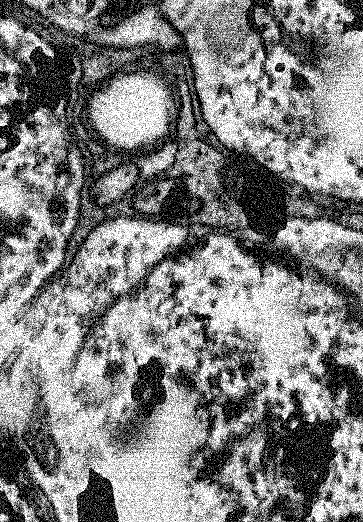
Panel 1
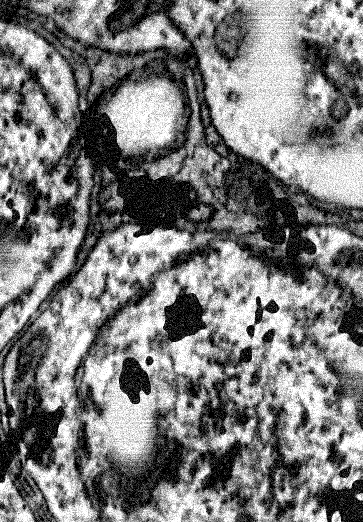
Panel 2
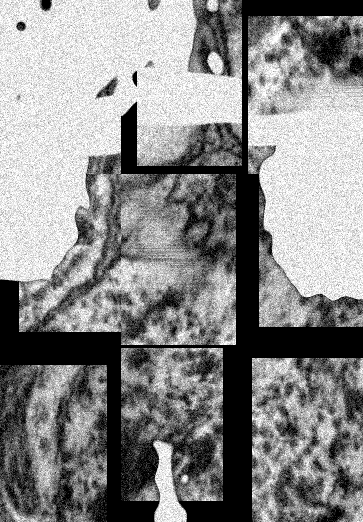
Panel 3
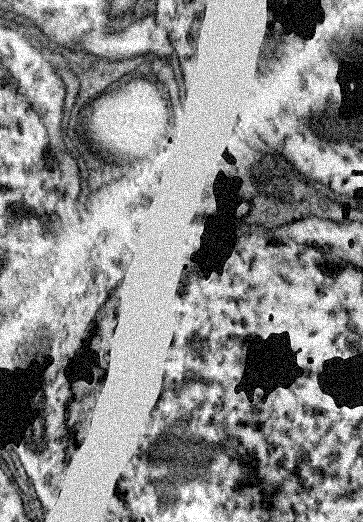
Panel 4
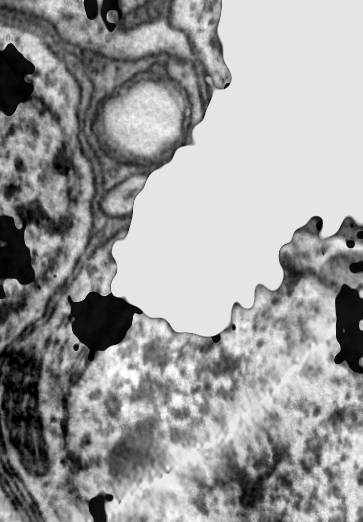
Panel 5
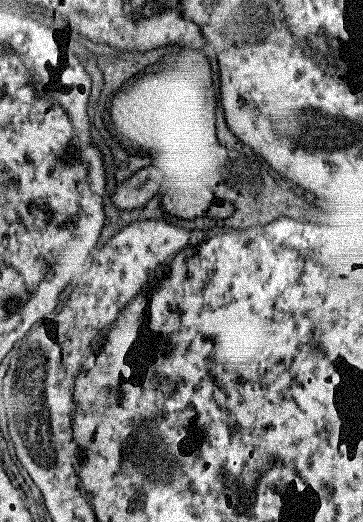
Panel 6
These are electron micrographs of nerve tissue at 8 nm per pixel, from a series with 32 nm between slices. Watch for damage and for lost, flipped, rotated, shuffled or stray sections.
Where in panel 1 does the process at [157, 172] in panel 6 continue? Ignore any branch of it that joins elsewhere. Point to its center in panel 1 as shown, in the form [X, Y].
[112, 187]

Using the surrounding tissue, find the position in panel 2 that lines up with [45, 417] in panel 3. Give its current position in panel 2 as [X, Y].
[61, 379]

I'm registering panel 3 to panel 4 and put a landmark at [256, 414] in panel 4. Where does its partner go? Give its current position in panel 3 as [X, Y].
[206, 410]

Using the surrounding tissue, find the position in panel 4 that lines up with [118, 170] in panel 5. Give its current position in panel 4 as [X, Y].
[108, 170]

